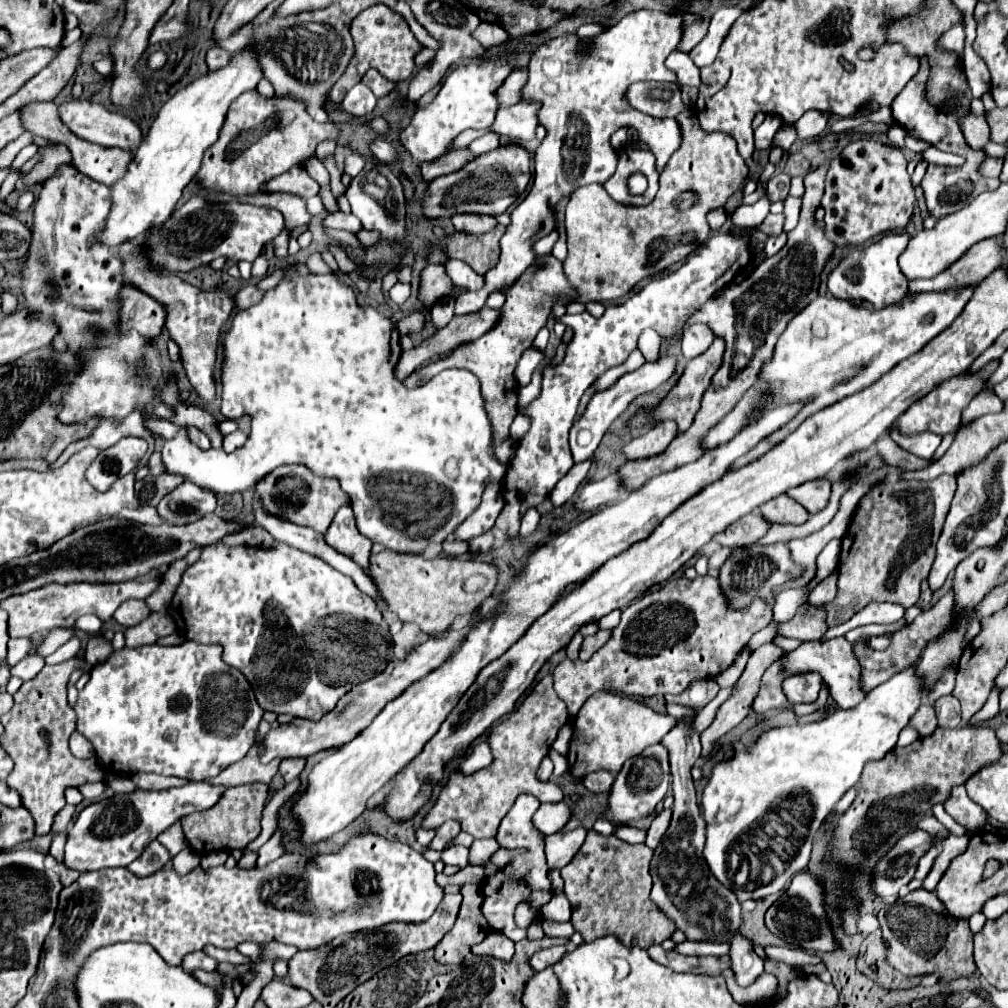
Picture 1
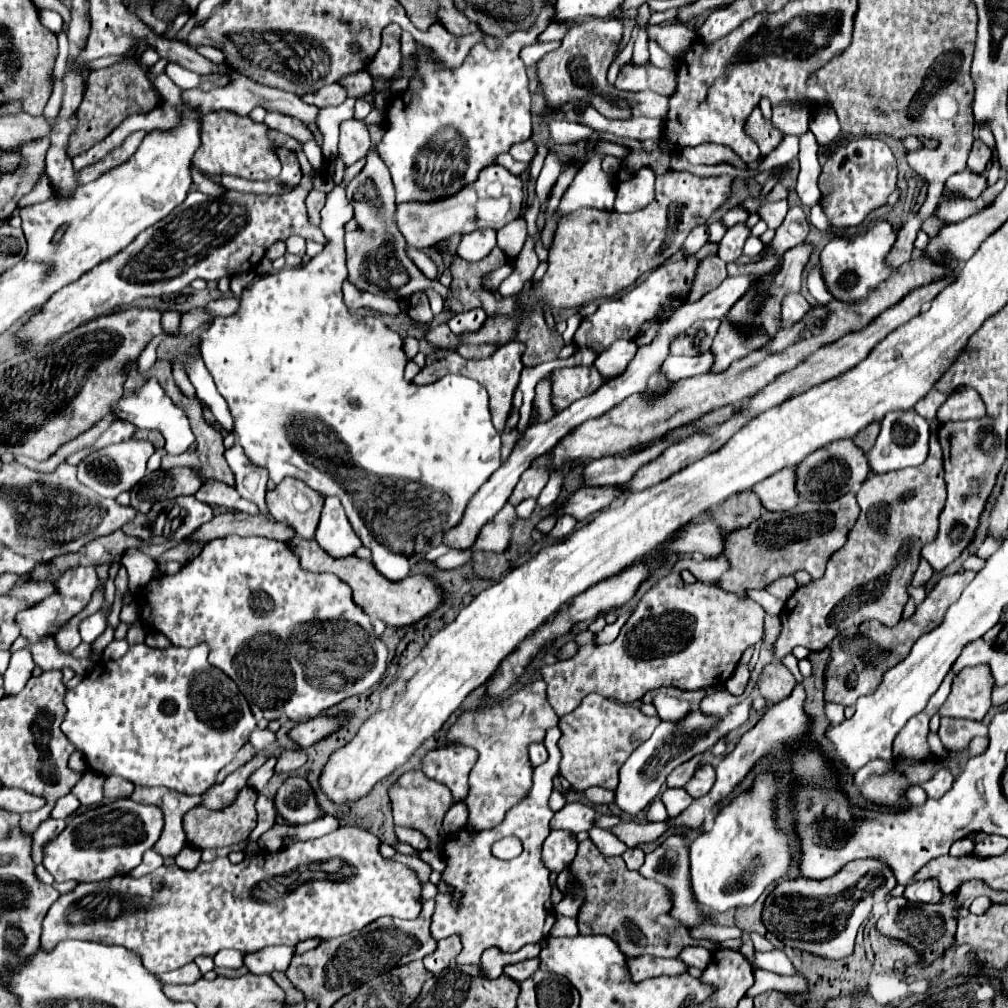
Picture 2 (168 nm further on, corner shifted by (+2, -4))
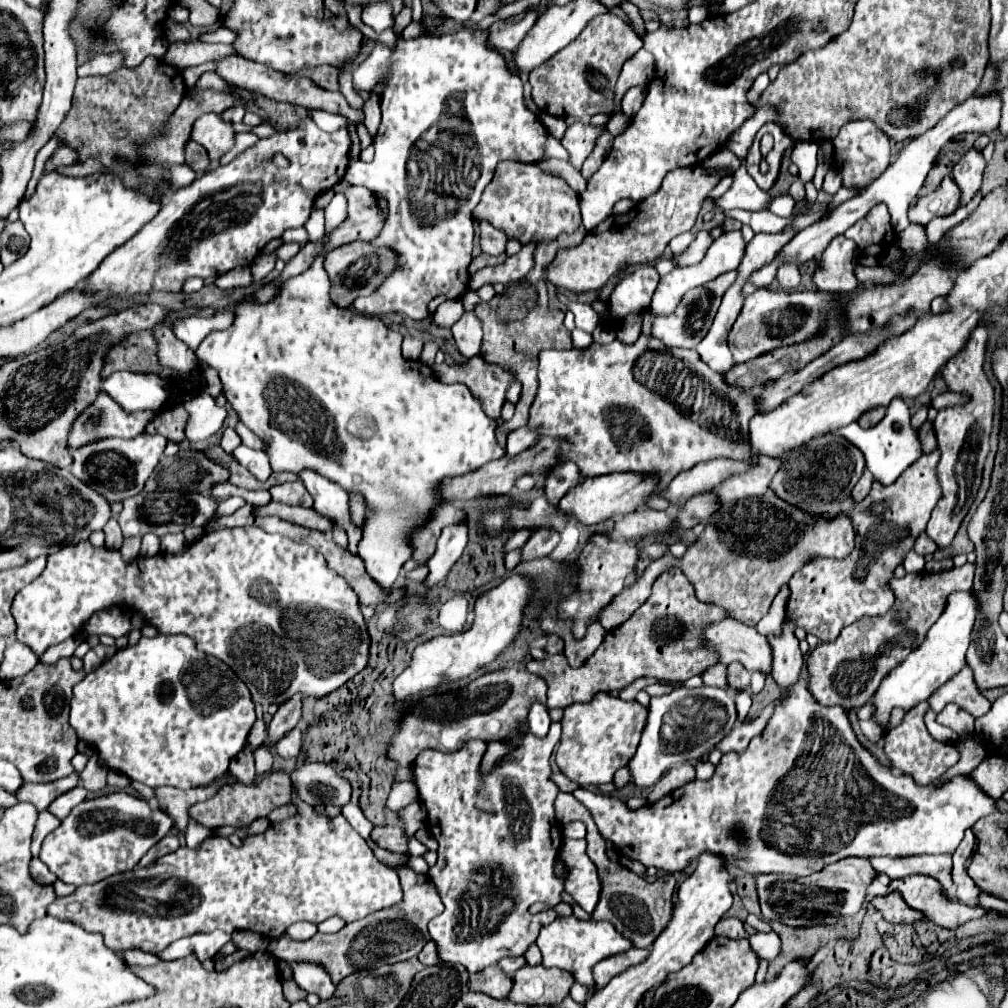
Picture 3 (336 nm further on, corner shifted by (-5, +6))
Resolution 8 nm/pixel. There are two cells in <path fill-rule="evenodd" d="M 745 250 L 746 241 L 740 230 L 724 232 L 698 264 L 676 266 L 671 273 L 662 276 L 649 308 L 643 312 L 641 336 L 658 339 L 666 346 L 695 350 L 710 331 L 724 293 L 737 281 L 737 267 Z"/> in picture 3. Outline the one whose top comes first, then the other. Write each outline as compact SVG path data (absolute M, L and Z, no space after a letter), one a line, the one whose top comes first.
M740 230L728 231L722 233L720 237L714 240L711 247L708 248L706 255L698 264L691 266L676 266L675 269L662 276L658 282L657 289L653 294L653 300L649 308L643 312L643 321L641 323L641 336L652 337L653 322L657 317L670 316L678 305L682 302L684 294L698 285L707 283L711 279L718 277L721 273L727 273L739 267L746 250L746 241L742 237Z
M737 269L727 271L727 273L721 273L721 275L718 275L718 277L711 279L707 283L689 290L682 297L682 302L674 310L674 313L670 314L670 316L657 317L654 320L652 338L662 341L666 346L695 350L698 343L710 331L710 326L712 326L714 318L716 318L722 297L726 293L726 290L737 281L738 275L739 271Z

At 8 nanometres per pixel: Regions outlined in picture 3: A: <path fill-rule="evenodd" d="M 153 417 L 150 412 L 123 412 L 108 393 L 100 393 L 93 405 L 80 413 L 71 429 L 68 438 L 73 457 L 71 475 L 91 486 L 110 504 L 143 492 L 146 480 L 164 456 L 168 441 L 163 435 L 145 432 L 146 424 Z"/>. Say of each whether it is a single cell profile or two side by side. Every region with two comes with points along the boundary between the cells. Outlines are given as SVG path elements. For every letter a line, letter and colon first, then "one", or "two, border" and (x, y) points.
A: two, border (144, 432), (142, 431), (131, 438), (97, 438), (71, 450)

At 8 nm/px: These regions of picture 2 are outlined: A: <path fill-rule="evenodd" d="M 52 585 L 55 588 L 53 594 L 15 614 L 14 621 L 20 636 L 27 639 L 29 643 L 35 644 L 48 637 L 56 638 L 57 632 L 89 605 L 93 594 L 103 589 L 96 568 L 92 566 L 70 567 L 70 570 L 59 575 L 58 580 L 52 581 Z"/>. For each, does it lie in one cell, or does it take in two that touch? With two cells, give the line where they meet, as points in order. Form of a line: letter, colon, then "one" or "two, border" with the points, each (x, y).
A: one

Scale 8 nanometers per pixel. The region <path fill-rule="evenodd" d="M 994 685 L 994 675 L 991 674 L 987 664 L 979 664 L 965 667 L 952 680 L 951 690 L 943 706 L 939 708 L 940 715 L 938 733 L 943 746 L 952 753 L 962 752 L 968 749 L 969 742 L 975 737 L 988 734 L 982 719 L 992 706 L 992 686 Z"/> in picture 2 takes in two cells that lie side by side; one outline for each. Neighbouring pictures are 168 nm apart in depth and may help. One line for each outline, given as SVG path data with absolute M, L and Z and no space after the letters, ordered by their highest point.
M987 664L965 667L952 680L951 690L938 715L981 721L992 706L994 675Z
M940 716L938 733L943 746L952 753L968 749L969 742L975 737L988 734L982 721Z

